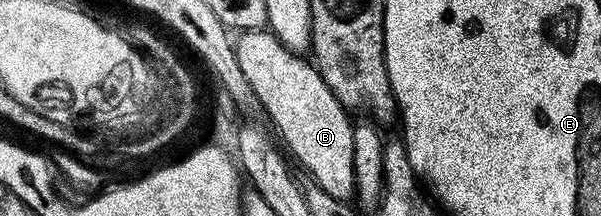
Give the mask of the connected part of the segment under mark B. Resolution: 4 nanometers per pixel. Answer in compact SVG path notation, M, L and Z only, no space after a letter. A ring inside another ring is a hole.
M243 31L234 42L237 63L245 71L245 79L253 87L262 112L267 112L269 120L275 124L281 140L287 144L286 152L299 160L299 165L308 173L310 180L320 189L338 199L347 199L355 192L353 169L354 124L352 114L343 108L343 104L329 91L325 79L310 60L300 54L289 51L270 31Z

